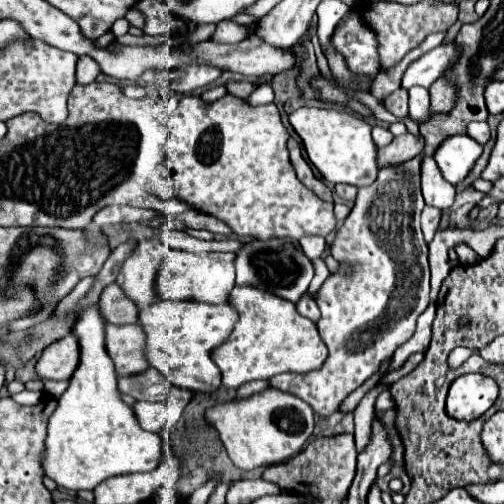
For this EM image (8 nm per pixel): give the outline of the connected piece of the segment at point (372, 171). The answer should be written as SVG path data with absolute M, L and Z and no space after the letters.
M308 106L292 112L288 120L296 130L296 134L302 138L302 144L310 162L320 170L324 180L328 180L330 184L344 182L358 188L368 186L376 180L378 148L372 142L372 136L370 136L372 126L366 120L356 118L350 112L340 112L332 108L308 108Z

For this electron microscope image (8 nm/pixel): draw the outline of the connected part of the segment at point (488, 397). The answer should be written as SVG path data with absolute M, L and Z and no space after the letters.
M484 374L458 376L446 398L446 412L456 420L480 418L498 398L498 384Z

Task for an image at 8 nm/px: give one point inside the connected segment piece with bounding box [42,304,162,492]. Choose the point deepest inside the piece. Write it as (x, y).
(92, 435)

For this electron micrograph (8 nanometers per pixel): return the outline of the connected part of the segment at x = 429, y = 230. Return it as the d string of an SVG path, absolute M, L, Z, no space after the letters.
M424 206L421 215L421 230L427 243L430 243L432 238L434 238L436 228L438 228L438 222L440 222L440 210L430 208L430 206Z

